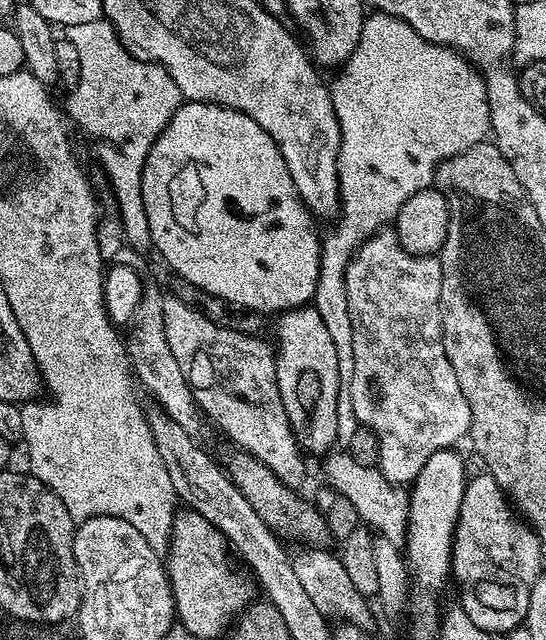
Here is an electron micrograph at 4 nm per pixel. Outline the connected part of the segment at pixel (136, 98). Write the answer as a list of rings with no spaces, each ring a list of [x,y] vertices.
[[[108,19],[65,28],[64,39],[70,40],[79,54],[79,82],[69,96],[69,116],[90,136],[98,140],[97,156],[113,183],[119,215],[125,226],[128,247],[149,248],[147,210],[143,210],[141,175],[147,154],[159,134],[171,122],[183,103],[183,93],[173,88],[173,80],[161,68],[133,64],[121,52],[117,32]]]

